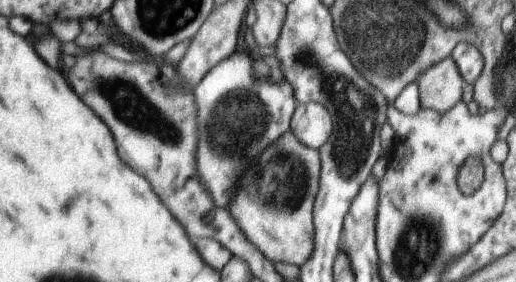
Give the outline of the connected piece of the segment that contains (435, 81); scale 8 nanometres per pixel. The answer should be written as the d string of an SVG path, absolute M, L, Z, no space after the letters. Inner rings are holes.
M452 56L433 64L417 79L422 107L439 113L455 108L463 95L463 78Z

